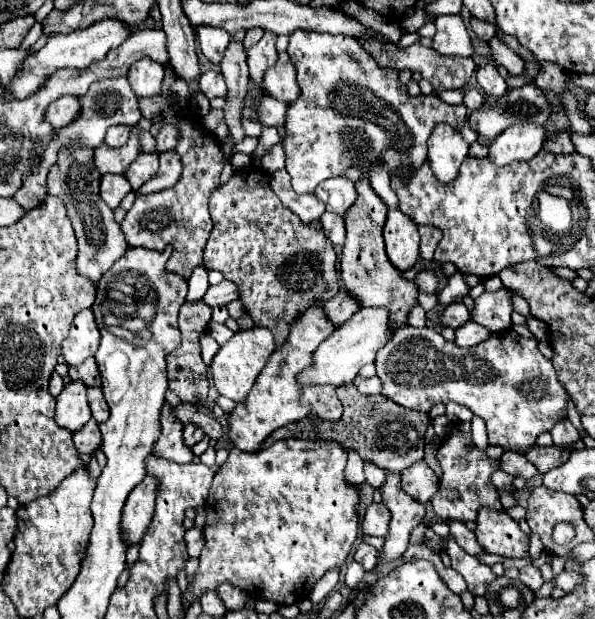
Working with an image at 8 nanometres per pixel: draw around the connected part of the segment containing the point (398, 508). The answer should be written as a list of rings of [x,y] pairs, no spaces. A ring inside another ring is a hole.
[[[387,472],[381,494],[383,504],[391,512],[391,524],[385,546],[379,552],[379,562],[393,562],[407,550],[411,530],[425,518],[425,506],[417,500],[411,500],[411,496],[401,490],[401,476],[395,472]]]

